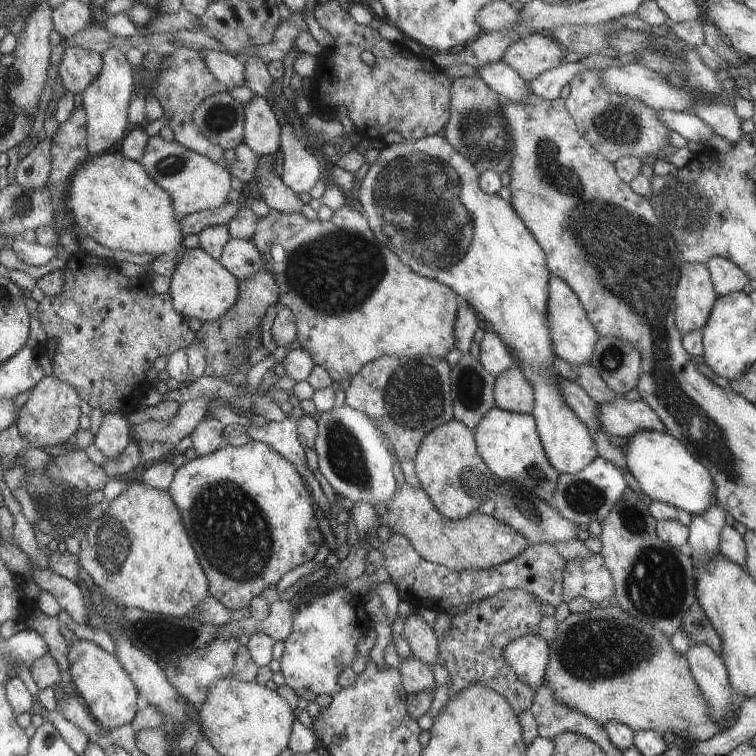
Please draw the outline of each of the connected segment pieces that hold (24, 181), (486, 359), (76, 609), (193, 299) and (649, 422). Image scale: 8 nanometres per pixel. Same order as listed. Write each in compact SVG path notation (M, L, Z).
M46 137L35 145L33 151L18 163L15 183L30 189L40 189L47 184L52 165L51 145Z
M492 331L486 332L482 340L479 362L495 380L516 366L516 362L504 342Z
M33 564L35 574L32 579L41 589L50 592L67 613L72 614L74 623L85 624L86 606L84 601L83 586L72 583L70 580L55 574L50 568L42 570Z
M201 247L188 250L181 248L179 251L180 260L174 274L172 274L171 286L169 287L173 308L190 319L198 318L202 323L220 319L239 300L240 282L219 260L214 260Z
M618 396L612 403L598 406L602 431L610 436L630 439L640 430L666 432L662 420L643 399L631 402Z

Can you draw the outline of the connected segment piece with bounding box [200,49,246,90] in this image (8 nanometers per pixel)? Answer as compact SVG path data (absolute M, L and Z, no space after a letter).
M204 51L205 60L213 76L221 82L225 90L243 86L246 83L245 65L233 55L219 51Z

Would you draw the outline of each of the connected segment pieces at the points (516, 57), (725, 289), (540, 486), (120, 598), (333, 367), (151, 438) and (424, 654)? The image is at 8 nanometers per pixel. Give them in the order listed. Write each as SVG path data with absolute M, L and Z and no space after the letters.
M533 33L509 45L502 61L528 81L558 67L564 48L545 33Z
M716 256L707 263L707 266L718 296L742 291L750 282L748 276L726 258Z
M495 406L474 430L477 450L494 475L504 481L518 482L552 506L553 493L561 473L549 461L536 424L537 420L532 414L510 413Z
M129 482L128 489L110 503L106 513L91 522L80 541L79 564L92 577L96 587L118 607L141 609L172 619L190 618L211 595L208 574L199 564L181 515L168 491L147 488L142 482Z
M345 205L343 208L334 211L333 218L328 221L310 221L302 213L289 214L278 213L276 210L270 210L270 214L265 218L260 218L255 236L252 239L258 251L264 256L264 268L269 271L272 276L280 283L279 305L290 308L295 315L297 325L297 340L301 347L308 350L312 361L323 368L330 374L332 381L349 380L361 372L367 363L377 360L382 356L396 356L401 358L432 358L445 360L448 353L457 347L457 338L455 337L456 317L456 300L460 297L454 294L454 290L436 282L436 280L428 279L418 274L414 274L396 254L392 254L388 248L380 246L376 243L373 230L368 226L368 221L360 216L356 210Z
M194 398L180 405L179 412L169 422L157 422L150 420L142 424L134 424L129 427L132 440L137 442L166 443L172 449L183 438L189 437L202 421L210 409L207 408L210 401L202 398Z
M413 612L406 617L406 623L402 630L416 659L428 666L437 663L439 638L431 624L427 624L422 615Z

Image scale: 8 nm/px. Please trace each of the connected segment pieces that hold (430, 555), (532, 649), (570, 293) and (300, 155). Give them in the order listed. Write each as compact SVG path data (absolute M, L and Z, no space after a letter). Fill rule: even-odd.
M403 484L395 500L388 505L374 505L381 524L388 525L412 542L413 548L426 561L446 566L454 571L482 571L508 563L529 548L528 542L504 521L482 512L474 512L465 520L453 522L441 516L433 502L421 490Z
M523 635L511 641L502 650L504 661L515 671L517 678L530 689L538 689L545 681L545 669L549 667L549 644L535 635Z
M552 276L550 294L550 326L557 356L571 366L582 365L586 360L590 362L594 344L600 338L595 330L592 318L588 316L586 308L581 304L581 300L574 293L573 288L564 280Z
M292 123L281 126L279 148L283 153L283 166L279 178L295 194L310 193L320 180L320 162L312 156L310 149L298 140Z

